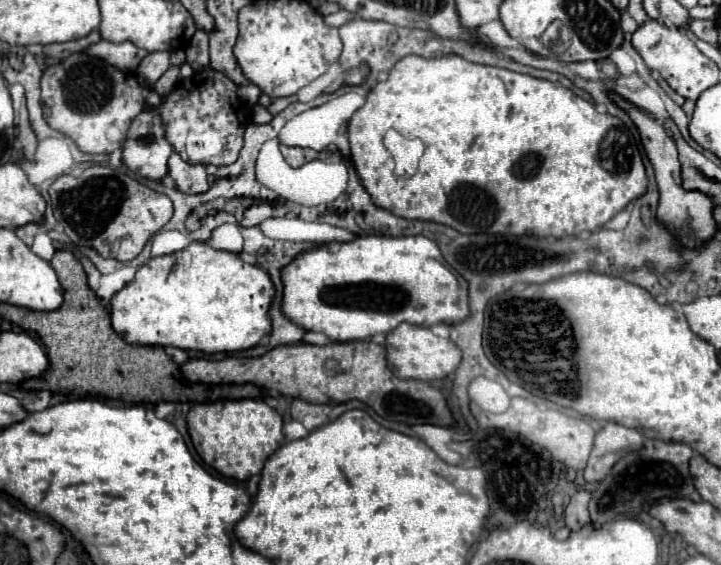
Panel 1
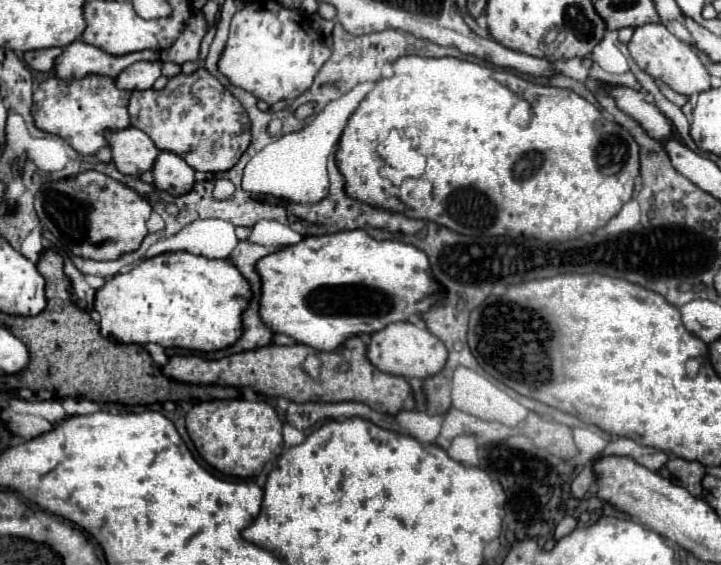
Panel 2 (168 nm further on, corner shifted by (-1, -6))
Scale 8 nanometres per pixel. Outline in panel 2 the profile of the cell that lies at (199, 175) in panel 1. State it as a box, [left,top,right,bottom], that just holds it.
[152,151,196,197]

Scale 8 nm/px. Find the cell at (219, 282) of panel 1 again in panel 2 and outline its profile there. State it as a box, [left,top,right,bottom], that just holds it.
[96,251,252,351]

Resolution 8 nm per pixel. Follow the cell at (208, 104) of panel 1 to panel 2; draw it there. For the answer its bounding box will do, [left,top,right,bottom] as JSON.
[128,67,250,173]

